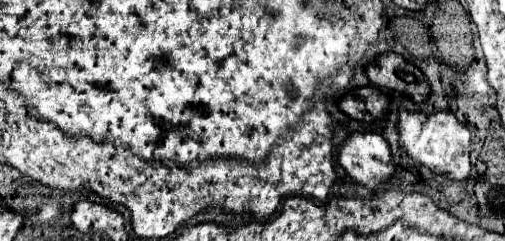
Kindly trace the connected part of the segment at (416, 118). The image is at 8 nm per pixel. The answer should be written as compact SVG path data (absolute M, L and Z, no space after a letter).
M401 109L399 113L399 141L401 149L407 151L409 157L423 163L431 171L443 173L449 179L467 179L471 171L469 151L471 151L471 133L465 125L461 125L453 113L439 111L435 115L423 113L409 113Z

